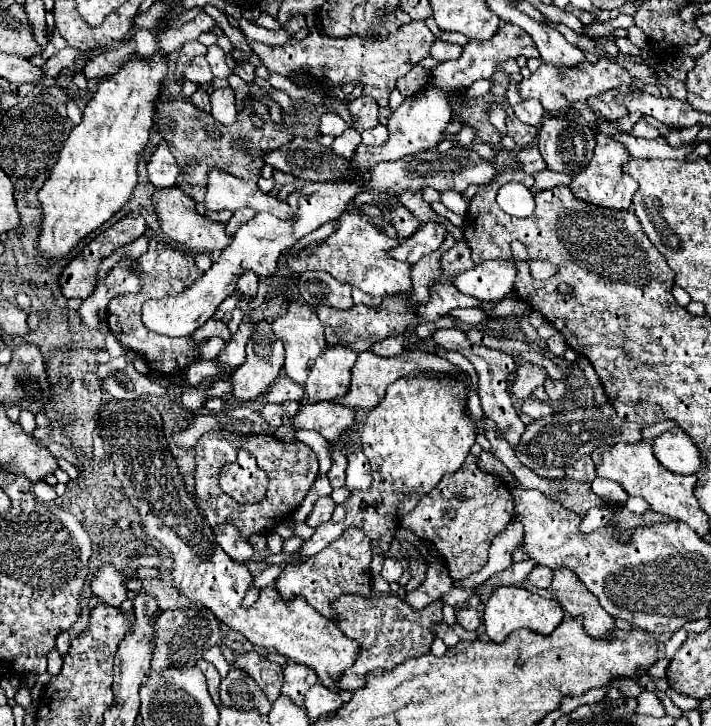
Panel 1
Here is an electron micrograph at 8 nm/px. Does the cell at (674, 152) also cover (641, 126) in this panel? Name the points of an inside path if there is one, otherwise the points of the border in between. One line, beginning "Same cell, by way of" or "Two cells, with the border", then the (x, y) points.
Two cells, with the border (630, 133), (635, 137), (642, 137), (647, 139), (656, 139), (660, 137)

